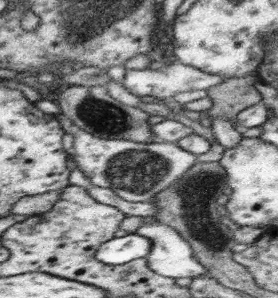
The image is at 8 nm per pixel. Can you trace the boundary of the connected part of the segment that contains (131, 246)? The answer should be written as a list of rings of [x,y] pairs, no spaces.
[[[136,235],[114,237],[98,247],[95,257],[107,266],[130,265],[139,258],[144,258],[150,252],[151,240]]]

